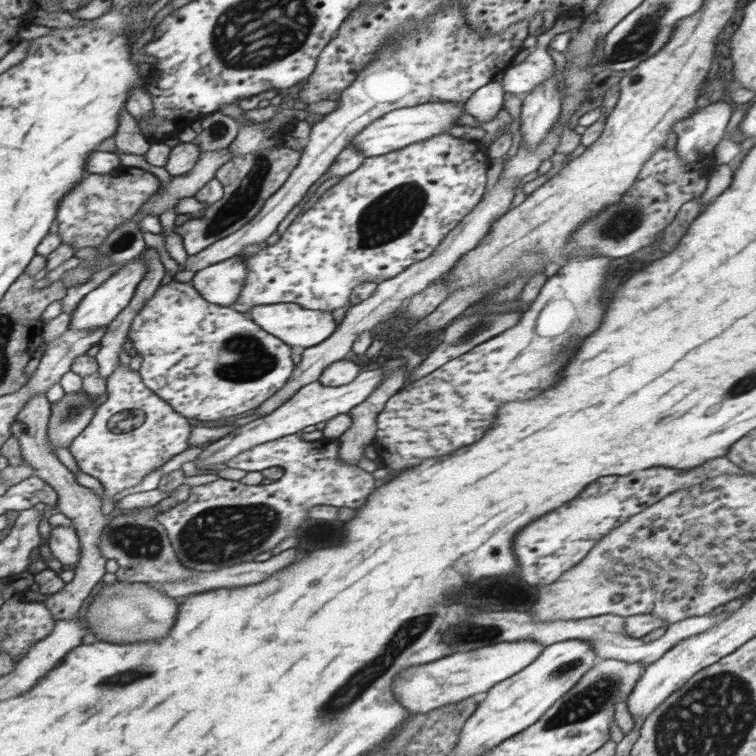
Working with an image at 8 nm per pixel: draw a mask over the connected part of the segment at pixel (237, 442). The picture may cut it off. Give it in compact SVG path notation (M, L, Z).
M350 350L350 352L344 356L344 359L354 361L360 366L359 374L357 374L357 378L352 380L352 383L331 387L324 386L317 381L302 386L292 398L289 398L274 412L260 417L255 421L251 421L246 425L237 427L230 434L227 434L222 439L214 441L208 447L204 448L196 457L196 461L194 461L198 472L200 472L200 474L208 474L208 472L212 470L210 466L224 464L224 462L228 462L230 458L238 456L240 452L248 450L248 448L252 448L252 446L266 443L284 435L296 434L300 432L300 430L302 431L303 428L306 428L306 426L310 426L311 424L316 425L318 422L326 422L338 414L348 413L354 406L358 406L362 401L365 401L366 397L368 397L368 395L378 387L379 382L383 380L383 369L365 370L364 366L366 365L367 359L364 355L358 354L353 350Z

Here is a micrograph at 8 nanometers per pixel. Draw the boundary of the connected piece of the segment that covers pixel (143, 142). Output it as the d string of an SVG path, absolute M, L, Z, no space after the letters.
M125 108L120 110L118 129L113 137L118 150L134 155L145 155L153 143L142 134L136 118L130 115Z

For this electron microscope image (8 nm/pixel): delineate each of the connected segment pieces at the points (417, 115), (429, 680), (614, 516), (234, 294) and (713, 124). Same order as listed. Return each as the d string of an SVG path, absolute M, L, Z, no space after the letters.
M428 102L403 109L391 110L384 116L372 121L370 125L354 135L354 140L349 146L356 146L362 150L366 157L380 156L389 152L400 150L416 141L425 141L432 136L447 132L453 125L460 125L460 117L466 112L466 104L454 104L454 102Z
M534 639L498 642L468 652L452 653L434 662L408 668L394 680L392 691L402 706L414 713L426 713L462 699L486 694L496 683L514 676L542 654L544 645Z
M650 468L644 474L636 474L634 480L630 476L608 476L590 484L584 490L584 496L570 500L564 506L548 512L538 518L538 522L528 524L514 542L514 552L520 562L520 576L528 584L538 587L554 583L568 568L580 561L594 548L594 544L606 536L612 528L618 528L626 522L628 516L642 512L646 506L662 501L666 496L690 488L696 481L702 481L700 468L692 468L688 472L670 470L670 468Z
M238 255L194 273L192 282L207 302L231 307L240 295L246 274L246 258Z
M718 101L674 125L678 157L690 163L699 160L700 155L712 153L726 134L735 108L732 102Z

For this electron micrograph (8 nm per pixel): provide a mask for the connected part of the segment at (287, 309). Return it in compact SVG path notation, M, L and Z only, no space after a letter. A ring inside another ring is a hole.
M294 303L254 306L248 312L248 317L252 318L260 328L280 338L288 346L302 346L304 349L325 341L336 330L336 322L331 312L307 310Z

